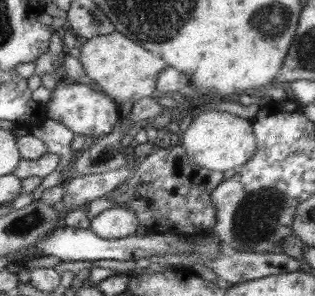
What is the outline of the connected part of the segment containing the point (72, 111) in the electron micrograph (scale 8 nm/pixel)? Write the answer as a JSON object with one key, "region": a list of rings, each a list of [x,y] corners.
{"region":[[[63,78],[53,89],[52,98],[44,104],[47,113],[47,120],[54,120],[58,125],[63,124],[74,134],[87,137],[103,137],[113,131],[115,123],[121,119],[120,107],[111,101],[103,92],[91,89],[89,85],[81,83],[69,83]]]}

